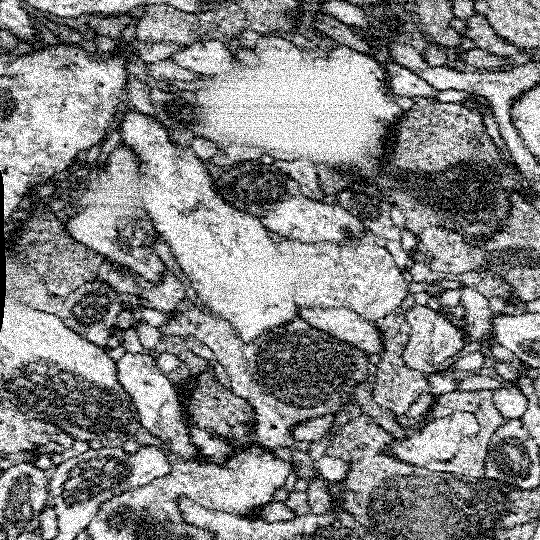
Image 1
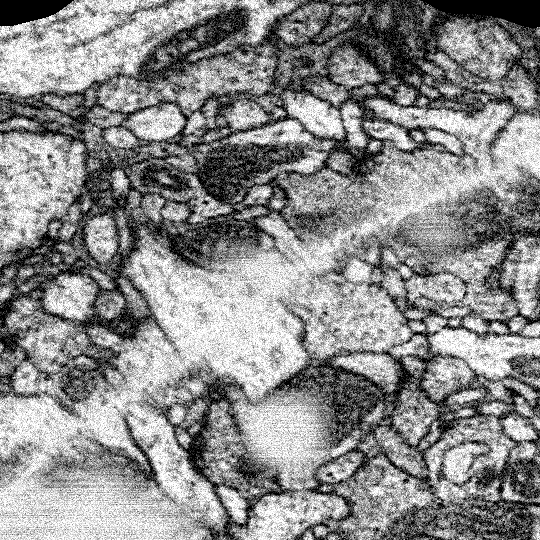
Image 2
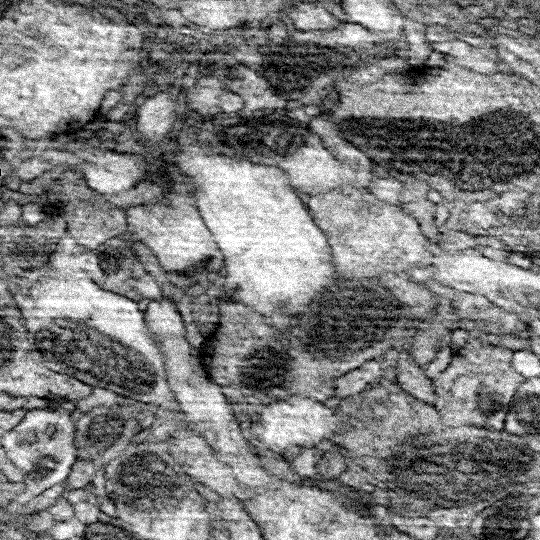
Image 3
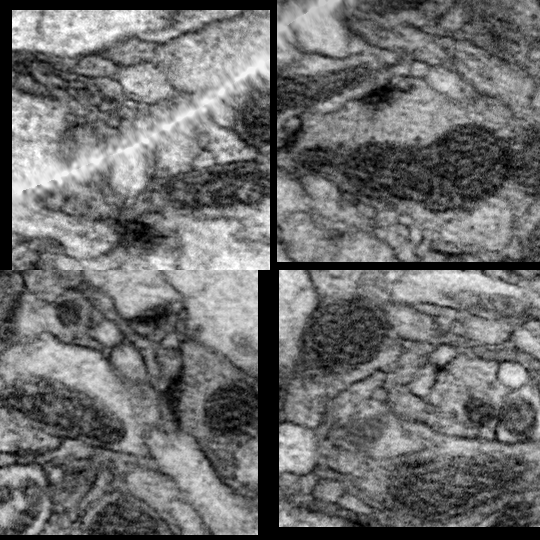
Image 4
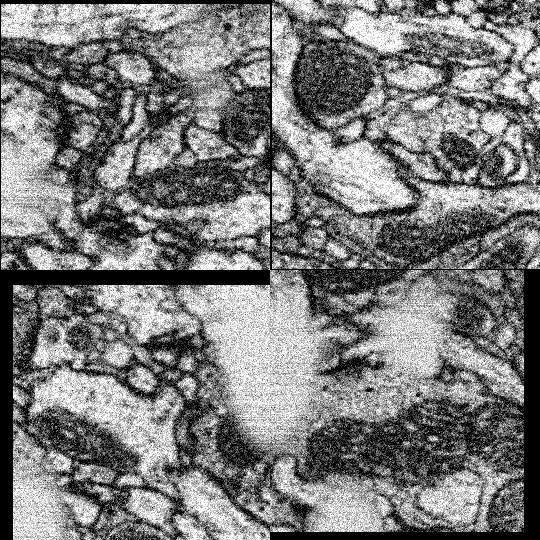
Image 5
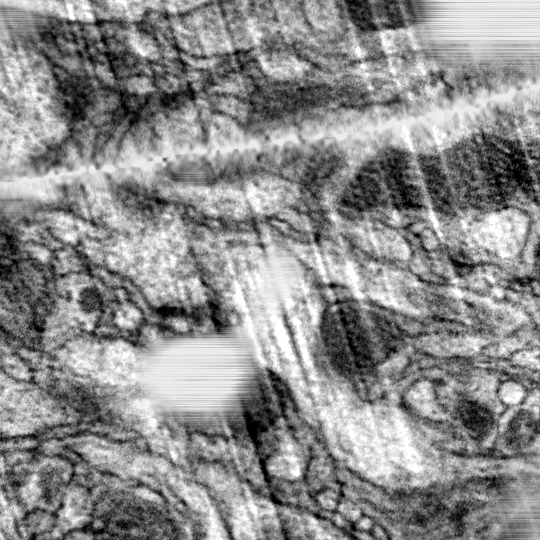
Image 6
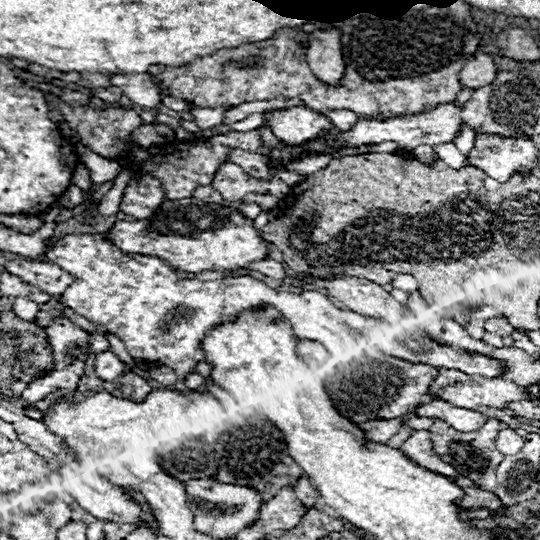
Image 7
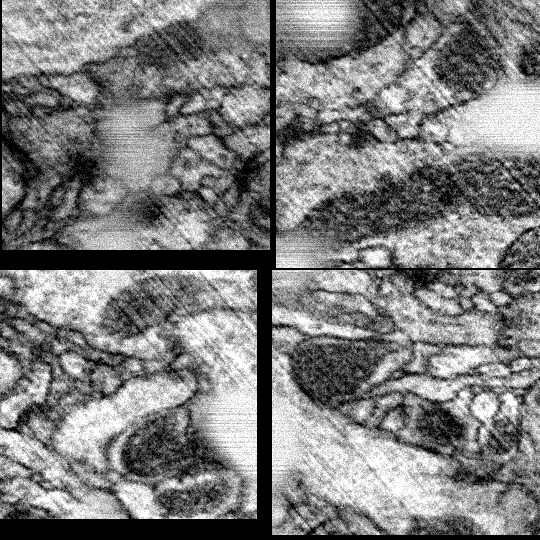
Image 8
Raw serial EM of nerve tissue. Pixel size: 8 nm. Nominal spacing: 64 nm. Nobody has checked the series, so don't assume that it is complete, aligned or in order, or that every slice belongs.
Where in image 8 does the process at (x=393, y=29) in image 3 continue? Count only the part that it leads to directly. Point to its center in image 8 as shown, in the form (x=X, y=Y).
(x=257, y=18)

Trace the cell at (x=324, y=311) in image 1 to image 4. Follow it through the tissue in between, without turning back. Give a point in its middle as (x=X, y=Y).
(x=410, y=324)

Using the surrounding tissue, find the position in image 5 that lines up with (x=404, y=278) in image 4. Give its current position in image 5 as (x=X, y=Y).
(x=387, y=26)

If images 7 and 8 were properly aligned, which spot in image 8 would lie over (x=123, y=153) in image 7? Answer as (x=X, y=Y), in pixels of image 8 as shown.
(x=74, y=155)

